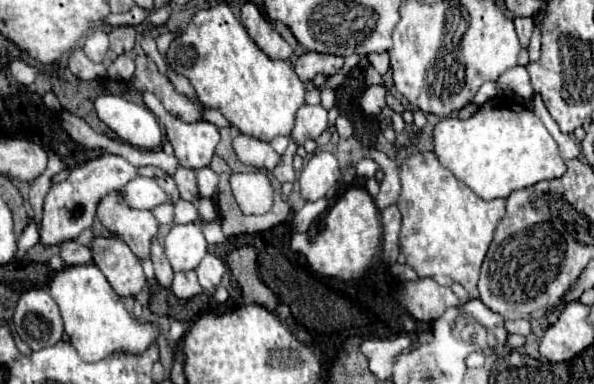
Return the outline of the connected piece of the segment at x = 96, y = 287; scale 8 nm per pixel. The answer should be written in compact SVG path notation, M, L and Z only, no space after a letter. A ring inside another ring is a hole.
M96 265L64 267L50 279L50 295L60 307L64 329L70 335L70 341L82 361L100 361L114 351L140 355L160 337L162 327L158 323L138 321L132 317L126 311L120 295L114 293L112 285Z

